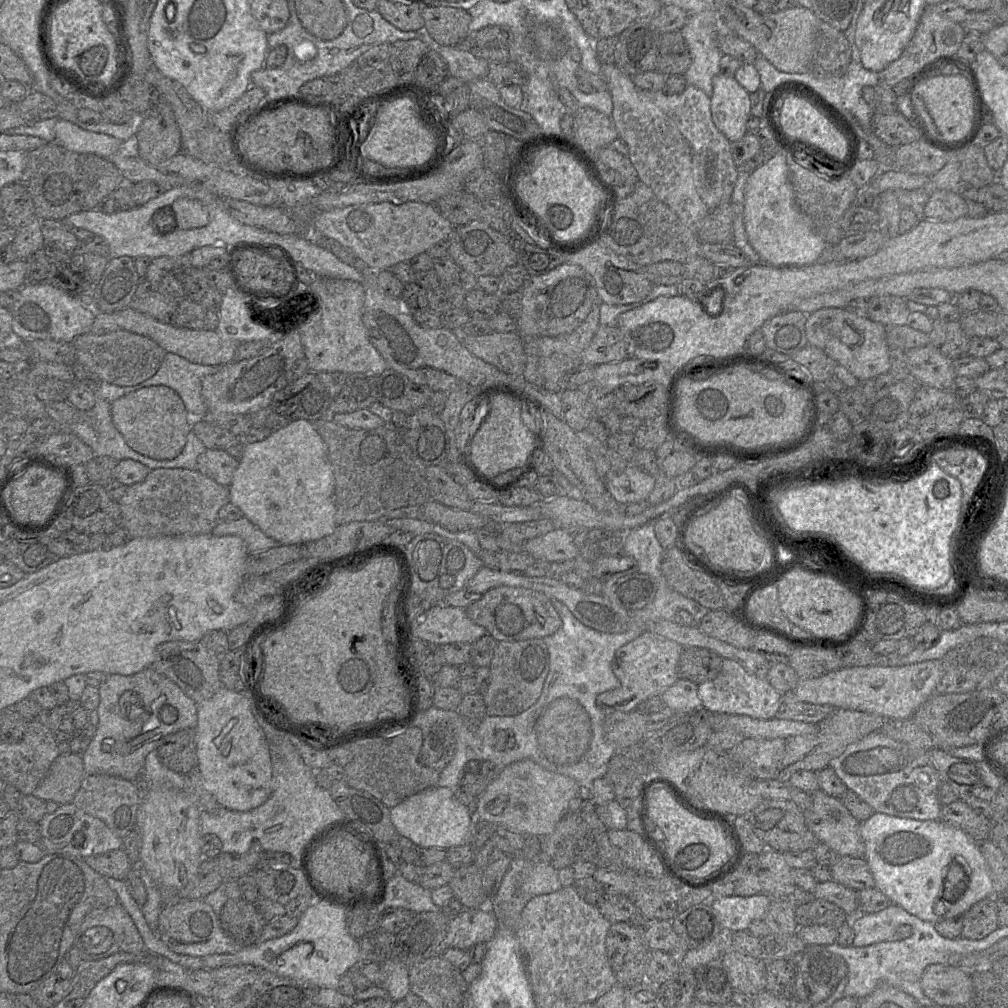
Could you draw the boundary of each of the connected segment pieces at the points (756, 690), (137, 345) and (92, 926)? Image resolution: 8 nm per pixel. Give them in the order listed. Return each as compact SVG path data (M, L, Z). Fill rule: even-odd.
M723 659L718 675L697 686L702 709L713 714L746 715L756 719L772 719L782 701L782 694L775 690L766 678L759 678L739 663Z
M123 329L95 335L85 333L73 342L76 363L96 374L102 381L117 386L134 386L152 377L160 368L166 351L152 339Z
M120 903L112 907L95 909L87 914L74 946L79 949L83 961L100 960L118 952L139 953L145 949L137 927Z

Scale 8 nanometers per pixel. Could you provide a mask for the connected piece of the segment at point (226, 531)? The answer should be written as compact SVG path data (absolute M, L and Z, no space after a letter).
M245 516L235 521L218 522L211 533L216 536L239 536L245 542L249 553L260 553L280 545L279 542L263 533Z

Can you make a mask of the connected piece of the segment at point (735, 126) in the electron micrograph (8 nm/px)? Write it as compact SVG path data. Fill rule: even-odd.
M722 73L713 79L711 116L717 129L731 142L740 140L746 133L751 117L750 94L734 76Z

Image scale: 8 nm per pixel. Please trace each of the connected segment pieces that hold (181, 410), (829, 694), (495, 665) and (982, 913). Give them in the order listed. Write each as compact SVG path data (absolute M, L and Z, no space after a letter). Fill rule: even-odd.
M165 385L144 387L111 403L115 428L138 453L155 460L171 460L184 449L193 418L176 391Z
M932 659L903 666L842 667L817 678L799 679L792 693L802 702L831 705L836 709L862 711L877 714L883 718L907 719L911 718L916 710L936 693L937 684L942 677L943 665L941 659Z
M543 638L499 641L489 665L488 687L483 694L487 716L515 716L538 700L549 671L549 651Z
M986 897L973 904L964 914L961 937L983 939L999 927L997 904L994 897Z

